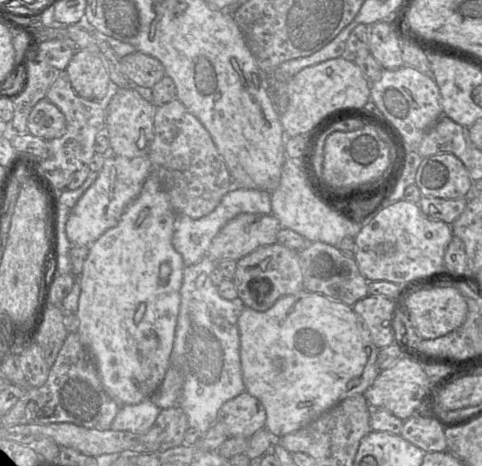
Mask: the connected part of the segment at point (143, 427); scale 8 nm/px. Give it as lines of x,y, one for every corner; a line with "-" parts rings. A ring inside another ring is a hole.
151,399
137,404
121,405
110,429
144,434
152,427
160,411

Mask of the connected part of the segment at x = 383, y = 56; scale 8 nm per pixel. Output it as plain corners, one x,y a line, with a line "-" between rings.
387,21
370,27
369,51
383,69
397,69
404,65
400,40

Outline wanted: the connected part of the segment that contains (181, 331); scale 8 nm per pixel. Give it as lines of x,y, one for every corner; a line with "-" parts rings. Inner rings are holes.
206,256
193,265
185,265
180,289
180,308
170,356
170,364
178,368
184,377
178,406
183,409
187,416
188,427
196,429
200,434
204,434
217,420
218,412
226,401
246,391
242,377
240,334
237,325
238,317
245,305
238,297
233,300
227,300
219,295
218,286
214,285
210,278
210,274
216,266
217,262
-
200,274
206,274
206,279
203,286
197,288
196,278

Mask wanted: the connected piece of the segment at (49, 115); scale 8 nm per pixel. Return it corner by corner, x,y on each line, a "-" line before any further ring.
44,98
33,107
27,120
27,130
33,136
46,141
61,137
66,130
63,113

